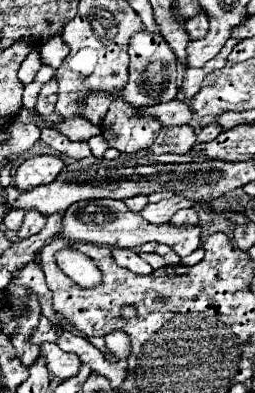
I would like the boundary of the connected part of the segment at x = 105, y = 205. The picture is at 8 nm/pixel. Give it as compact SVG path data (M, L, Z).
M93 199L93 201L73 203L73 207L69 207L65 211L63 231L59 235L73 239L73 241L85 241L85 243L109 245L109 247L125 247L125 249L127 247L139 247L147 241L157 241L157 243L165 243L165 245L173 247L173 251L179 257L187 257L201 243L201 225L195 225L195 227L153 225L153 223L145 223L145 219L141 215L129 211L123 201Z

